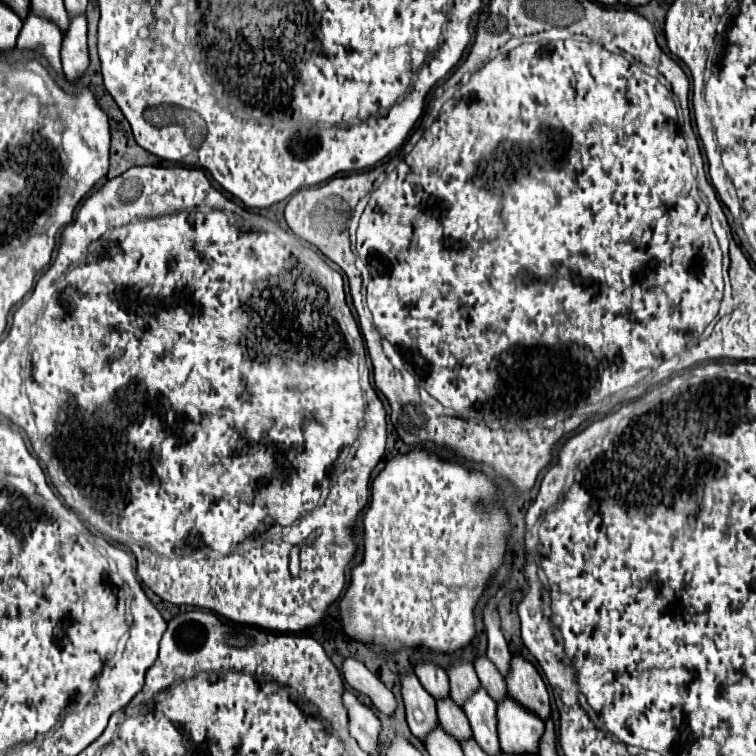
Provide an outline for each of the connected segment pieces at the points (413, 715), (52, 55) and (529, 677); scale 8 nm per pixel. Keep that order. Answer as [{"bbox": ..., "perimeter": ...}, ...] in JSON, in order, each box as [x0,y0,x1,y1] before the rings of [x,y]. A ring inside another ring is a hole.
[{"bbox":[401,672,439,742],"perimeter":[[[411,672],[401,676],[401,692],[403,692],[411,734],[423,742],[427,740],[427,732],[431,732],[431,728],[439,724],[439,718],[435,712],[435,700],[425,692],[417,676]]]},{"bbox":[17,12,63,74],"perimeter":[[[29,12],[27,20],[23,22],[23,30],[19,34],[17,48],[21,52],[23,50],[39,52],[41,56],[47,58],[51,68],[61,74],[63,72],[61,60],[59,60],[59,44],[61,44],[61,40],[63,40],[61,30],[53,22],[49,22],[45,18],[39,18],[33,12]]]},{"bbox":[505,656,551,720],"perimeter":[[[513,656],[511,672],[505,680],[507,680],[507,692],[511,692],[511,696],[515,696],[519,704],[531,708],[531,712],[537,712],[535,716],[543,720],[551,716],[551,704],[549,704],[545,682],[525,658]]]}]

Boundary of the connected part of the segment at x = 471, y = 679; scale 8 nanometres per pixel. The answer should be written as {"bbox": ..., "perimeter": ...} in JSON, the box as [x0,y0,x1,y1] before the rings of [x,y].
{"bbox":[447,662,481,708],"perimeter":[[[457,662],[455,666],[451,666],[447,670],[449,680],[451,680],[451,698],[455,700],[455,704],[459,704],[459,708],[463,708],[463,700],[467,700],[467,696],[471,696],[471,692],[475,692],[475,688],[481,688],[479,678],[473,670],[471,662]]]}

